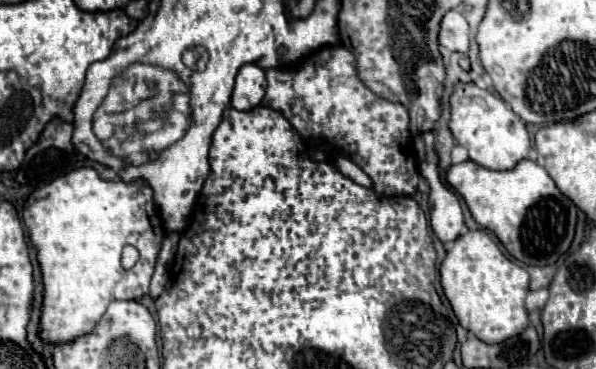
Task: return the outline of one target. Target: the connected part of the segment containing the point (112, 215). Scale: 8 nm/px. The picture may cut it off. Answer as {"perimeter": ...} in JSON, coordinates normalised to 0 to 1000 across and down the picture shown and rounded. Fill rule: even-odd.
{"perimeter":[[[151,453],[124,458],[91,485],[87,496],[54,518],[40,550],[37,593],[47,621],[50,653],[60,669],[60,702],[70,734],[74,816],[67,837],[67,919],[74,930],[121,930],[131,913],[158,897],[185,816],[235,810],[248,794],[252,751],[258,740],[262,696],[275,642],[275,621],[255,545],[255,512],[248,501],[174,491]],[[211,659],[225,664],[235,680],[235,702],[218,734],[208,734],[201,718],[205,669]]]}

